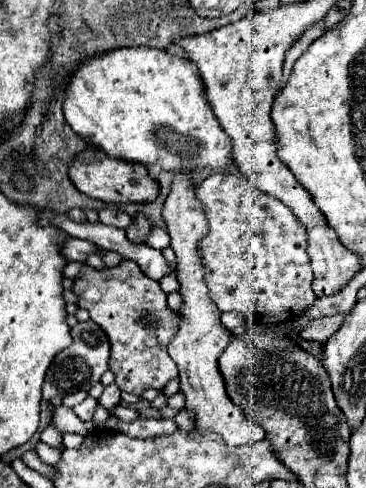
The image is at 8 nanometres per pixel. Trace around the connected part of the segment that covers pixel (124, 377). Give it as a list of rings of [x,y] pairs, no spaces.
[[[122,260],[116,268],[102,272],[84,266],[74,282],[74,294],[78,296],[78,308],[86,308],[92,322],[108,334],[112,346],[110,370],[116,374],[120,390],[142,396],[148,388],[164,390],[170,380],[178,378],[178,368],[168,354],[168,344],[180,322],[178,312],[168,308],[160,282],[146,278],[136,262]]]

